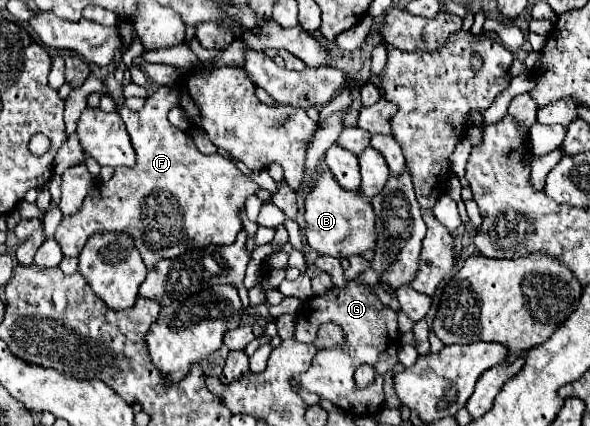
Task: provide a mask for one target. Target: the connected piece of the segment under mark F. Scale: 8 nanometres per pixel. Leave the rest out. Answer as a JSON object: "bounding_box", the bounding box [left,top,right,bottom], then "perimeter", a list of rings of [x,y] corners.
{"bounding_box":[54,86,258,270],"perimeter":[[[160,86],[146,100],[140,112],[130,112],[126,106],[118,106],[118,114],[122,116],[132,146],[136,150],[136,164],[132,168],[116,168],[114,176],[108,182],[92,186],[78,214],[60,222],[54,238],[58,240],[64,256],[78,256],[92,234],[126,232],[134,240],[134,246],[140,252],[146,268],[152,270],[152,266],[156,266],[156,262],[164,258],[178,258],[188,250],[202,248],[202,236],[214,236],[214,246],[232,244],[236,240],[238,230],[242,230],[240,212],[246,198],[256,192],[258,184],[242,174],[232,160],[220,154],[202,154],[186,132],[172,126],[168,120],[168,112],[176,106],[180,106],[180,90],[174,86]]]}

